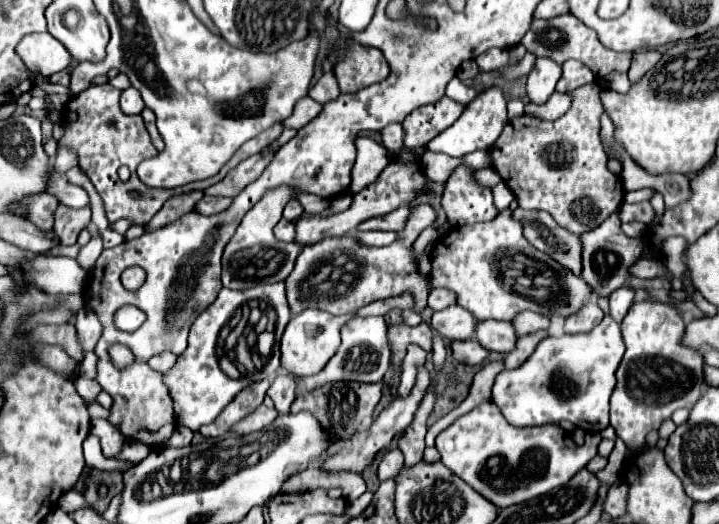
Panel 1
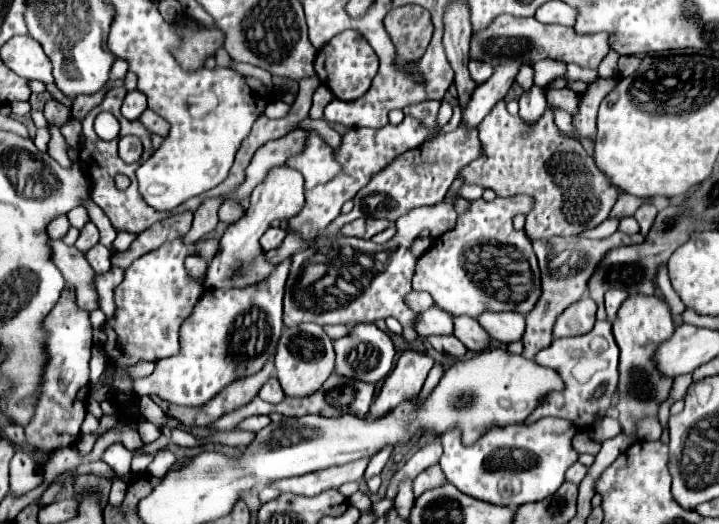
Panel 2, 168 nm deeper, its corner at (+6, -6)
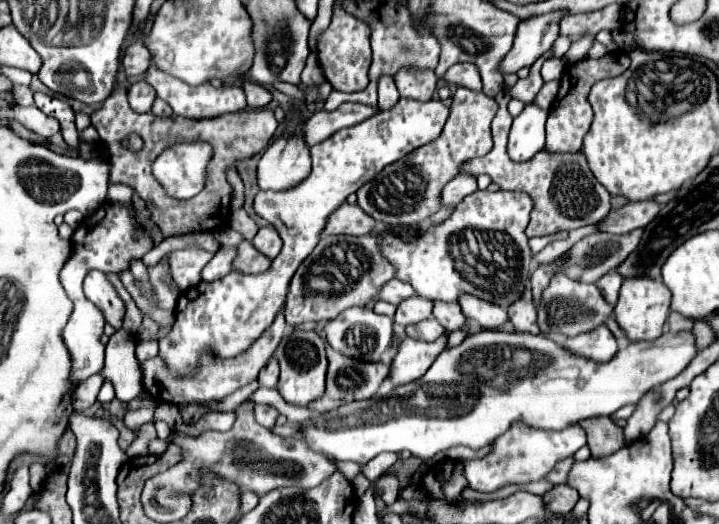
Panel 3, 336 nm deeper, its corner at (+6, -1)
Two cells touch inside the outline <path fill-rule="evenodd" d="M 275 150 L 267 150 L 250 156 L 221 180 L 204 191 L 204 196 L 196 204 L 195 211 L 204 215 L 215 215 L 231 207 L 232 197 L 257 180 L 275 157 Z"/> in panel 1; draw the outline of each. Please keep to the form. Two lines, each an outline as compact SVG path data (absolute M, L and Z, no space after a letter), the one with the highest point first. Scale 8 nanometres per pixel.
M267 150L267 152L246 158L236 168L230 170L221 182L217 182L205 189L204 195L215 197L238 196L248 184L252 184L253 181L261 176L261 173L272 162L275 154L275 150Z
M203 196L196 204L195 211L204 215L215 215L231 207L232 197Z

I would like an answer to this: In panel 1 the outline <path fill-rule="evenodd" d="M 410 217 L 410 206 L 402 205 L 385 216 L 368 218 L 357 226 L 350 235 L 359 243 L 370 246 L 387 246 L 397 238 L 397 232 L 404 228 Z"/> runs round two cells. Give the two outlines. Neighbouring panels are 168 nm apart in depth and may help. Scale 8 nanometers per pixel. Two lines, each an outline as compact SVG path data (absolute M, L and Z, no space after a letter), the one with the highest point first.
M402 205L397 210L389 212L385 216L376 216L376 218L368 218L357 226L356 230L367 231L393 231L400 232L404 228L404 224L410 217L410 206Z
M351 231L350 235L356 238L359 243L370 246L387 246L397 238L397 233L393 231Z

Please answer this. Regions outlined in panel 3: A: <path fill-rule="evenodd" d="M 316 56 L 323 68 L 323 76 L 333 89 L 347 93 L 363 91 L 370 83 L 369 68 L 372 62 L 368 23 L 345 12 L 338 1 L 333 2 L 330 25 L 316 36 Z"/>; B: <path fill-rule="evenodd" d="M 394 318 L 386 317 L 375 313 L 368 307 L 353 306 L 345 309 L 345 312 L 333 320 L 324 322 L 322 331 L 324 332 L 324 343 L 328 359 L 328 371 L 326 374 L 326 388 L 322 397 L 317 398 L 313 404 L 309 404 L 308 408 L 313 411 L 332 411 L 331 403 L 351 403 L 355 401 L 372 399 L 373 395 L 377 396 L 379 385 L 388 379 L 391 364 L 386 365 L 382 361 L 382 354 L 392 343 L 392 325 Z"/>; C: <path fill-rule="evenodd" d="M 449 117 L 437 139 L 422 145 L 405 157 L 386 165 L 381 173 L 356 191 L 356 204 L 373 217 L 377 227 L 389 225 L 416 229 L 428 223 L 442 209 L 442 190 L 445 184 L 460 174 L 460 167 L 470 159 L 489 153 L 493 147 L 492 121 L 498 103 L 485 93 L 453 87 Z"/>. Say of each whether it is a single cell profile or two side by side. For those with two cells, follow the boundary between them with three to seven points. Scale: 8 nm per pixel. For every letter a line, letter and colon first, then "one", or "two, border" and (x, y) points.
A: one
B: two, border (325, 338), (335, 350), (347, 356), (368, 361), (381, 360)
C: one

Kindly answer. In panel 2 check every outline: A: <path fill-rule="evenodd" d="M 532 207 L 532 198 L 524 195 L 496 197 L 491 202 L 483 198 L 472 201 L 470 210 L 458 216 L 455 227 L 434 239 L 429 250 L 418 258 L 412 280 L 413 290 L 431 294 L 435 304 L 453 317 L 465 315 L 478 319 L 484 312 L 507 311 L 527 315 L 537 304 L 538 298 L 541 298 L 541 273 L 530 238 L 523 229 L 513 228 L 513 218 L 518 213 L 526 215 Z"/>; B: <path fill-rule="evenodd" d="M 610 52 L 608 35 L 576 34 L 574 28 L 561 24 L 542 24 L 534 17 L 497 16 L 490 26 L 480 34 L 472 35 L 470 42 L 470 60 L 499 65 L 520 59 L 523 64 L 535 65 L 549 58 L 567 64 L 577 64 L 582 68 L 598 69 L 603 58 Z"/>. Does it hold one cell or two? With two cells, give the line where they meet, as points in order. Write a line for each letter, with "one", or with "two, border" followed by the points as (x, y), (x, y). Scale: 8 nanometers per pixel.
A: one
B: one

